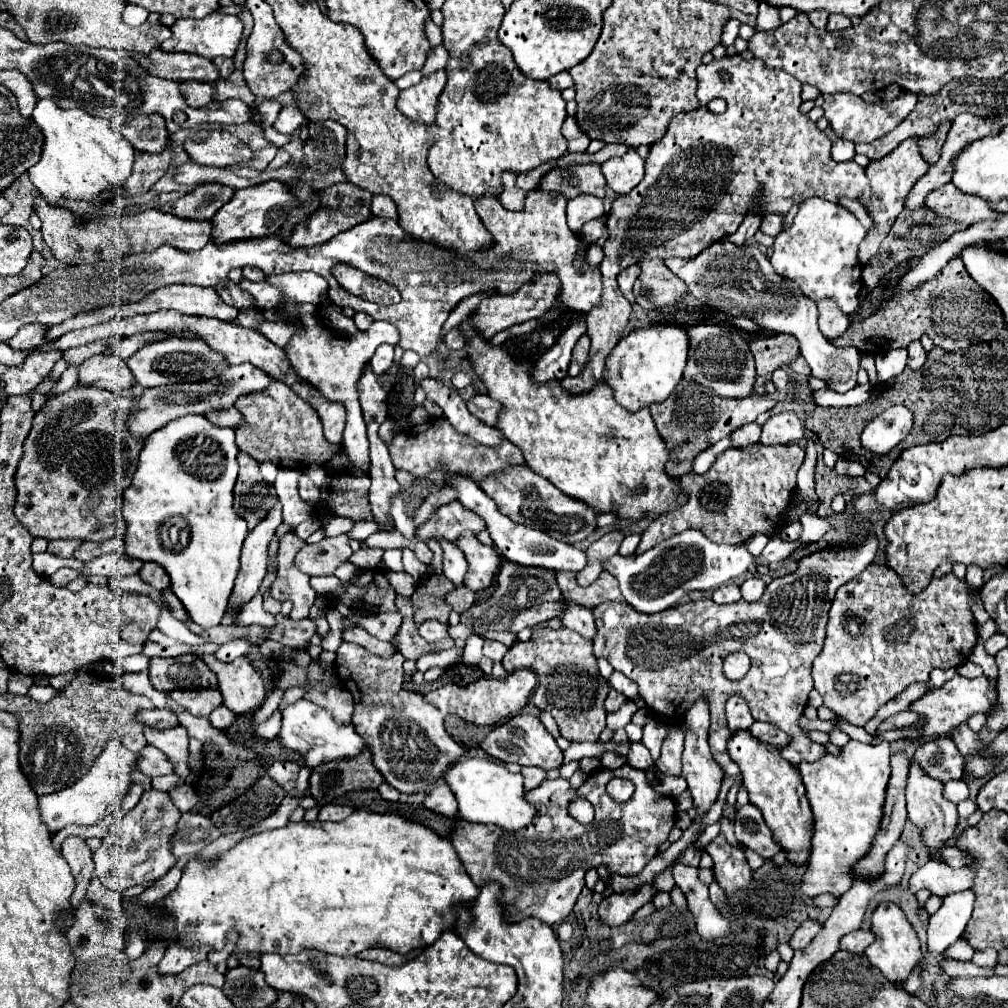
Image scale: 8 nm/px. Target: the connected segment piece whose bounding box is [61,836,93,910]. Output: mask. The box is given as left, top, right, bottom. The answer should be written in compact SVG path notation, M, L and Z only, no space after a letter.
M67 838L61 846L61 854L71 866L71 874L75 878L75 892L71 894L71 910L77 910L87 894L87 886L93 878L93 858L91 850L83 838Z

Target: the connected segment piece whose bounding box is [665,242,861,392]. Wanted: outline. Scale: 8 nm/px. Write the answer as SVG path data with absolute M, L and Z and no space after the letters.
M713 242L697 258L669 258L665 262L673 270L673 274L677 274L687 284L689 292L701 304L707 304L731 316L751 316L759 324L769 324L771 332L793 334L799 340L801 354L811 366L811 374L815 378L825 380L837 392L847 392L855 388L861 352L853 346L837 348L819 332L817 306L807 300L807 296L803 296L795 282L787 282L787 278L775 274L773 266L769 264L769 258L759 248Z

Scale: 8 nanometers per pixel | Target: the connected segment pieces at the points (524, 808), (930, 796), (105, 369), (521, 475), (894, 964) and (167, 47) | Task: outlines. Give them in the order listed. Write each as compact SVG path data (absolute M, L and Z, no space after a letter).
M463 758L451 766L445 774L445 782L457 796L459 816L475 824L493 824L503 830L521 830L529 826L537 814L535 806L525 798L525 786L521 774L511 774L503 762Z
M913 762L911 770L909 770L909 780L907 780L907 812L909 812L911 822L917 824L919 832L923 834L923 842L929 848L935 848L935 846L939 846L941 840L951 838L957 818L959 818L957 808L951 806L951 802L943 800L941 792L943 792L943 782L931 778L917 762Z
M99 354L81 364L79 382L107 388L111 392L129 392L129 388L135 384L135 378L121 358L113 354Z
M529 466L503 470L503 474L495 474L495 478L489 478L487 482L479 482L479 486L483 486L483 492L495 500L501 514L507 514L507 518L523 526L535 526L537 530L545 530L555 540L575 544L585 540L591 532L597 530L599 512L593 506L587 506L577 498L561 494L561 490L551 486L551 482L535 474Z
M895 902L879 904L871 916L871 932L875 934L875 942L871 946L867 946L867 950L865 950L865 956L869 958L869 962L875 968L879 968L889 982L897 984L897 982L905 980L909 976L909 972L913 970L913 966L923 956L917 932L913 930L905 912Z
M213 12L213 14L209 14L207 18L201 18L201 20L193 20L193 18L177 20L171 26L171 32L173 32L173 36L159 46L165 52L187 52L187 54L197 54L197 56L209 58L209 60L213 60L215 56L231 58L237 50L239 40L241 40L243 22L237 16Z

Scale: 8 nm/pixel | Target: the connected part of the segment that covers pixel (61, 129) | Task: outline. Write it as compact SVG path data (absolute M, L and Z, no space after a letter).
M49 96L49 98L37 100L37 106L33 110L33 120L41 128L41 132L45 136L45 144L43 144L43 152L41 152L39 162L35 166L31 166L31 170L29 170L29 178L31 178L33 186L47 198L49 204L55 204L61 196L75 198L75 200L91 200L93 202L93 200L97 200L99 192L103 192L109 186L121 186L129 178L135 150L111 126L111 122L107 118L91 116L89 112L85 112L81 108L63 110L59 106L57 98Z

